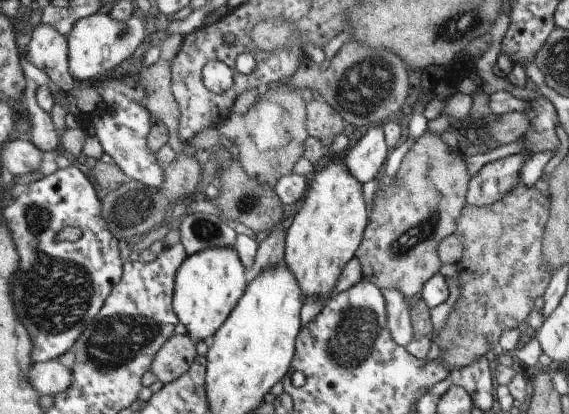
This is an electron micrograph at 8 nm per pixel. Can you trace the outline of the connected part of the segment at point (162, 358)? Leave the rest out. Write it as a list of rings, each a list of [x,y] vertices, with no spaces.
[[[189,333],[175,334],[155,356],[152,373],[163,384],[169,384],[185,375],[197,359],[197,345],[193,337]]]

